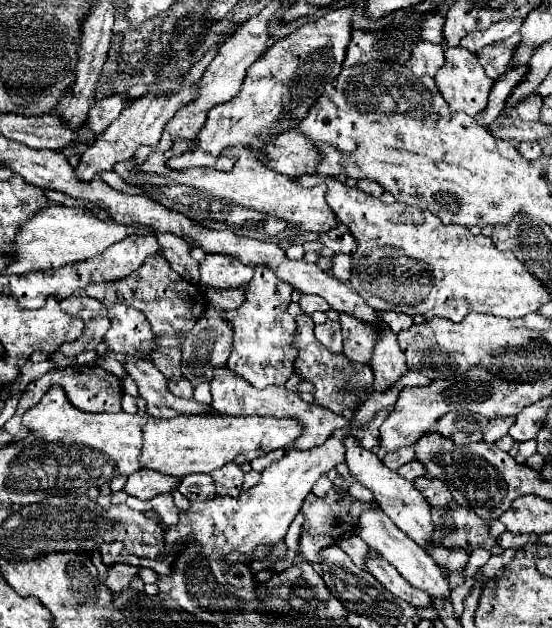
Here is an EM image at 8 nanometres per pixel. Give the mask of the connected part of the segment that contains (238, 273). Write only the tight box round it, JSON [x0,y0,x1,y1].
[201,255,253,287]

